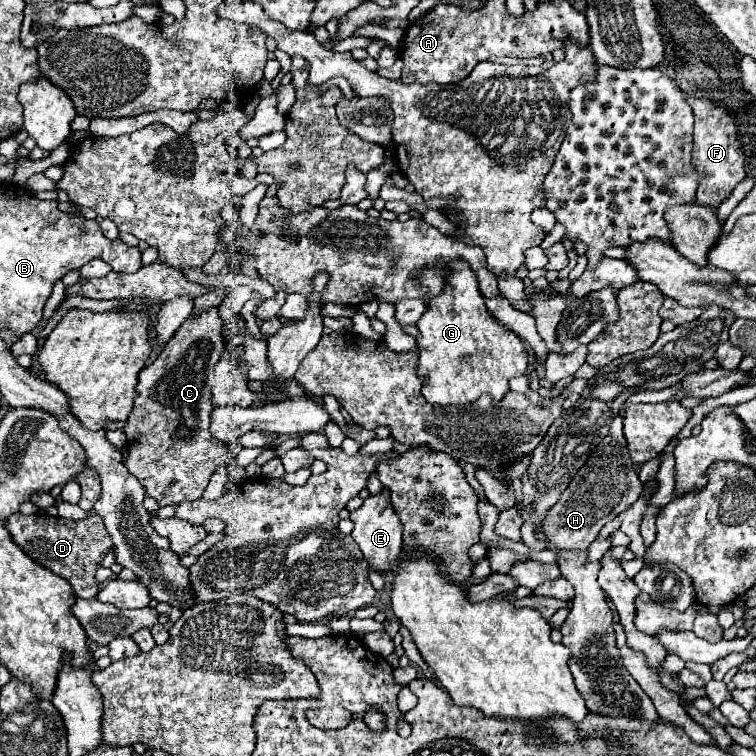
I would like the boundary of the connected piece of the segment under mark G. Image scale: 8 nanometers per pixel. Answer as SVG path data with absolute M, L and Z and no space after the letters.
M450 262L446 272L446 284L440 296L428 298L428 310L422 314L422 318L416 322L418 336L416 336L416 348L418 348L418 374L428 378L426 386L422 388L422 394L426 402L430 404L468 404L474 402L480 394L490 394L494 402L502 400L502 396L508 392L508 380L512 376L522 376L528 370L528 350L524 342L506 326L498 324L496 318L486 310L484 298L478 290L478 282L474 272L470 270L468 262Z

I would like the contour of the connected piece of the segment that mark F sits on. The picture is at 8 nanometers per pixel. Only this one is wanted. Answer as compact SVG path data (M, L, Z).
M686 96L692 110L694 110L694 148L692 148L692 162L694 168L700 174L706 174L704 180L700 180L696 190L696 204L718 208L734 190L738 182L746 178L744 170L744 154L740 152L740 142L736 136L736 124L728 112L716 104L712 104L706 98L694 98Z

